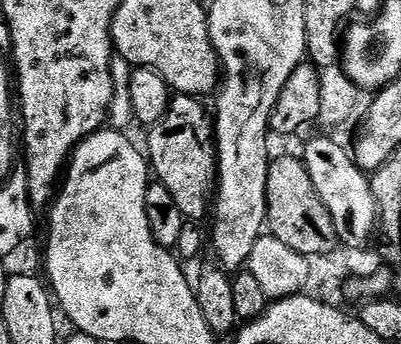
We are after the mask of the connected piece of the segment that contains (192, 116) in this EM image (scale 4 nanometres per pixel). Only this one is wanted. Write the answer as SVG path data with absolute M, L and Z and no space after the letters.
M174 95L167 114L149 132L147 159L156 183L167 186L171 198L179 205L186 221L201 222L211 208L211 197L217 183L217 146L213 121L200 99L195 96Z

